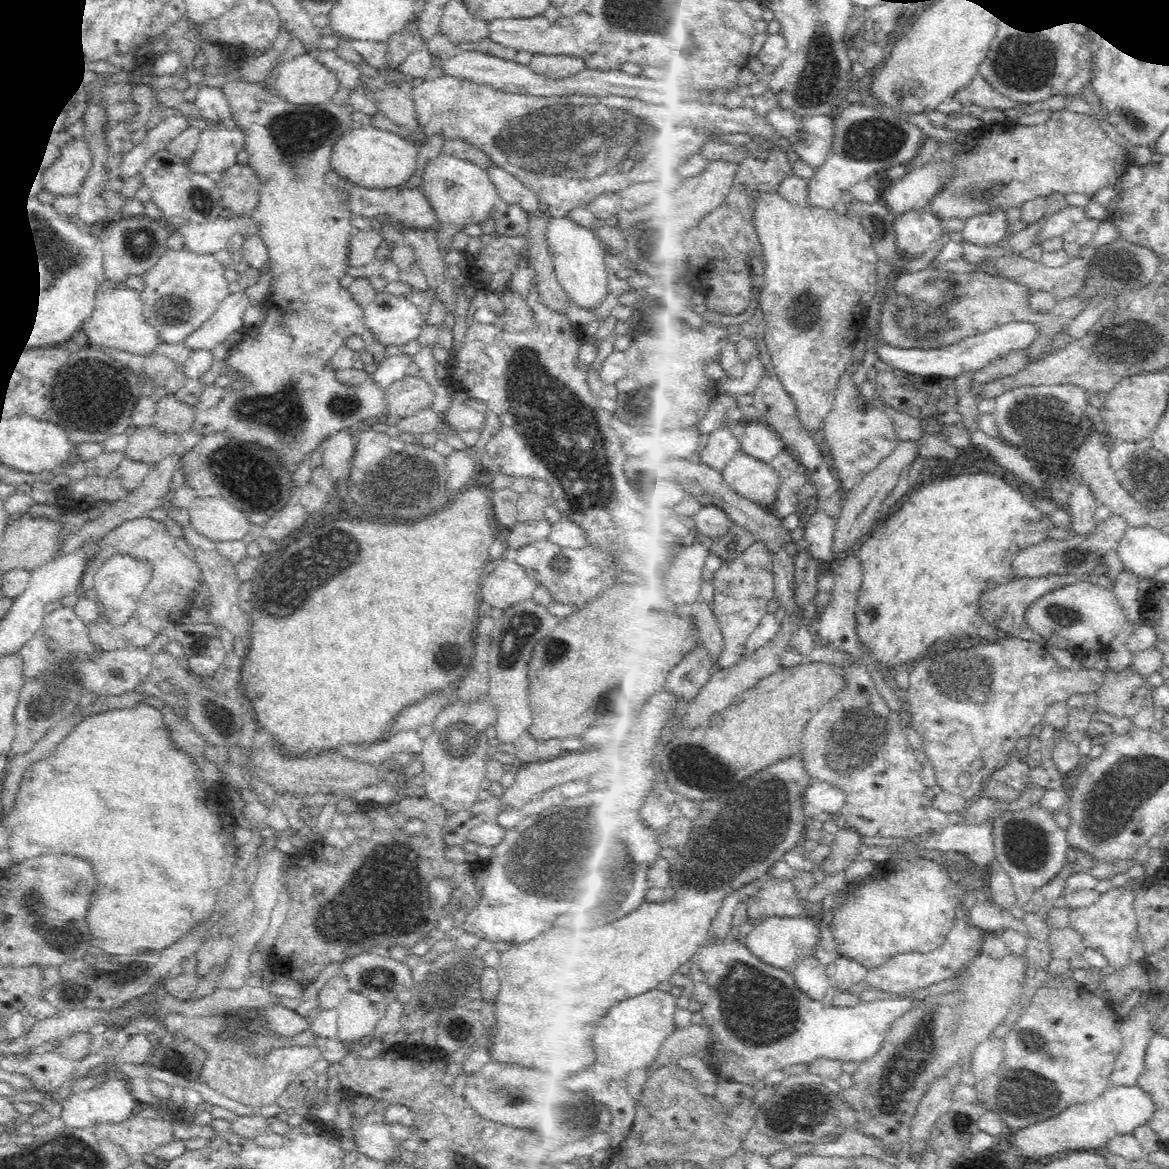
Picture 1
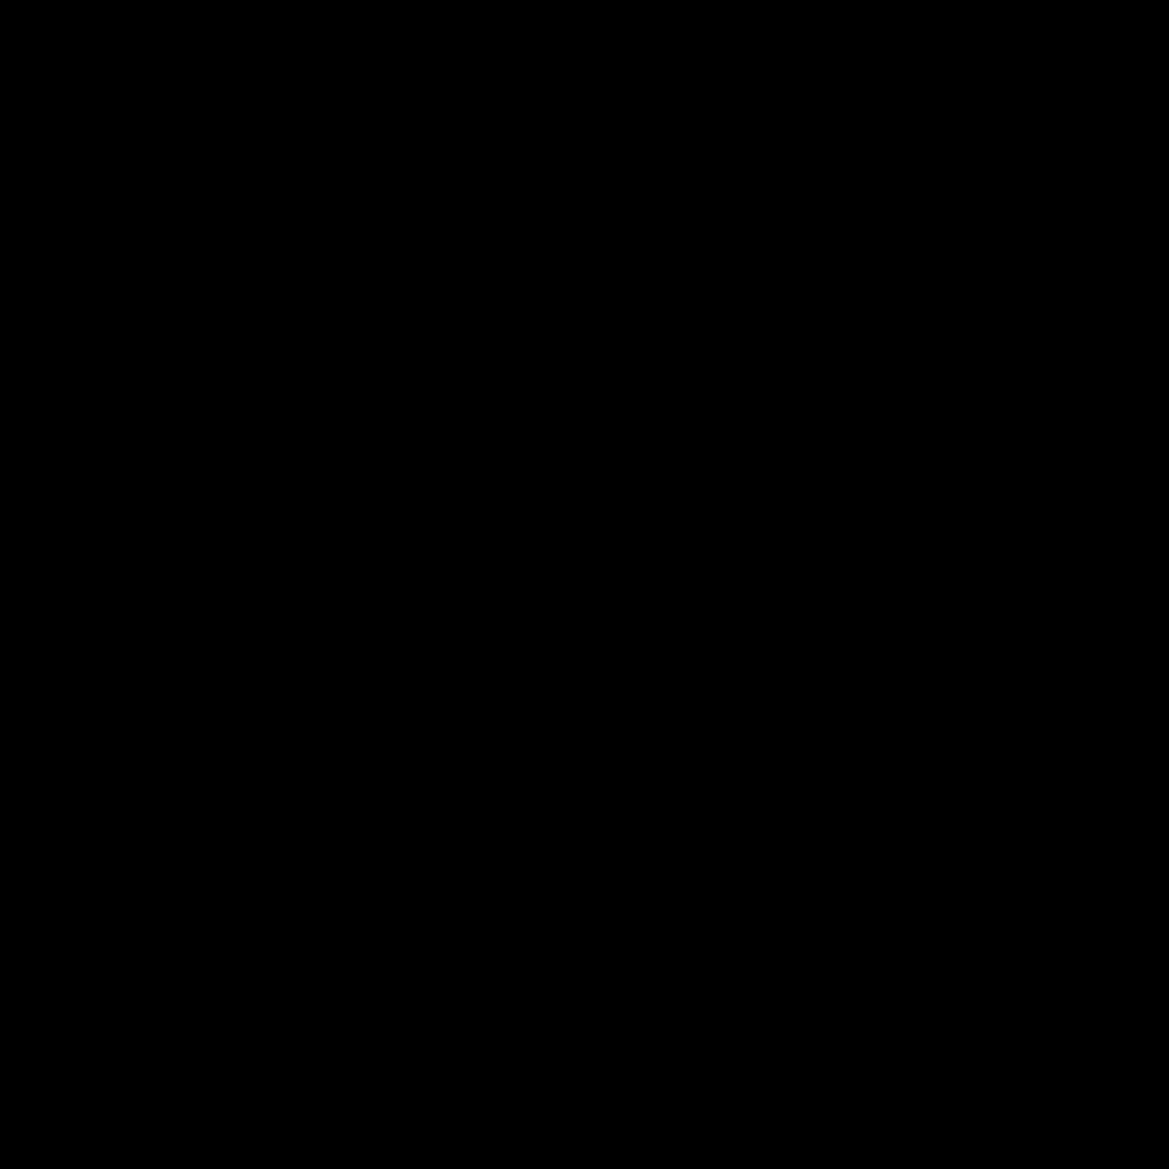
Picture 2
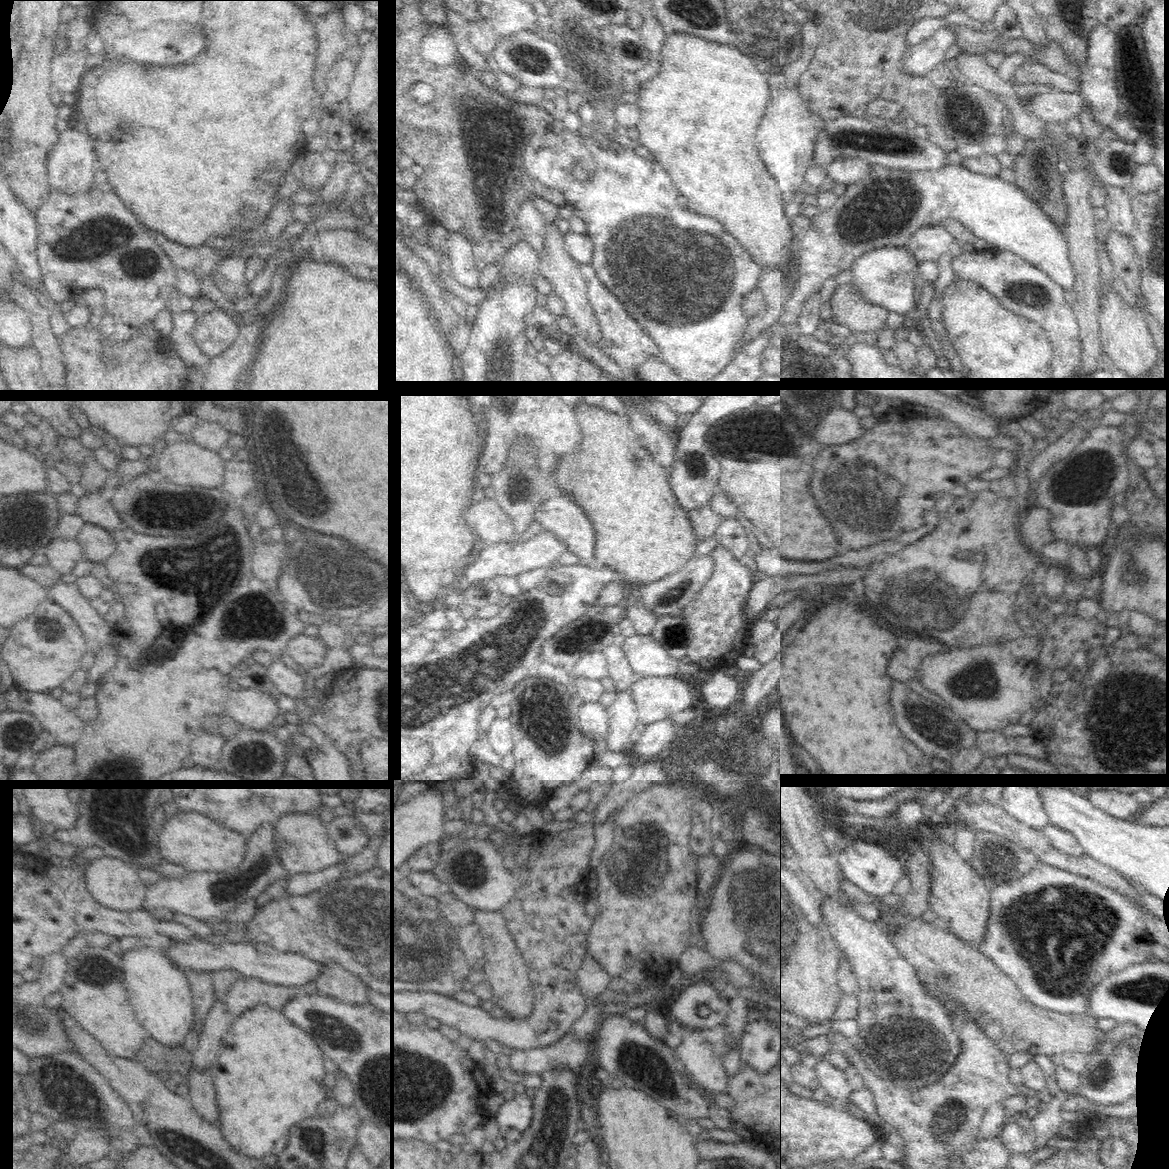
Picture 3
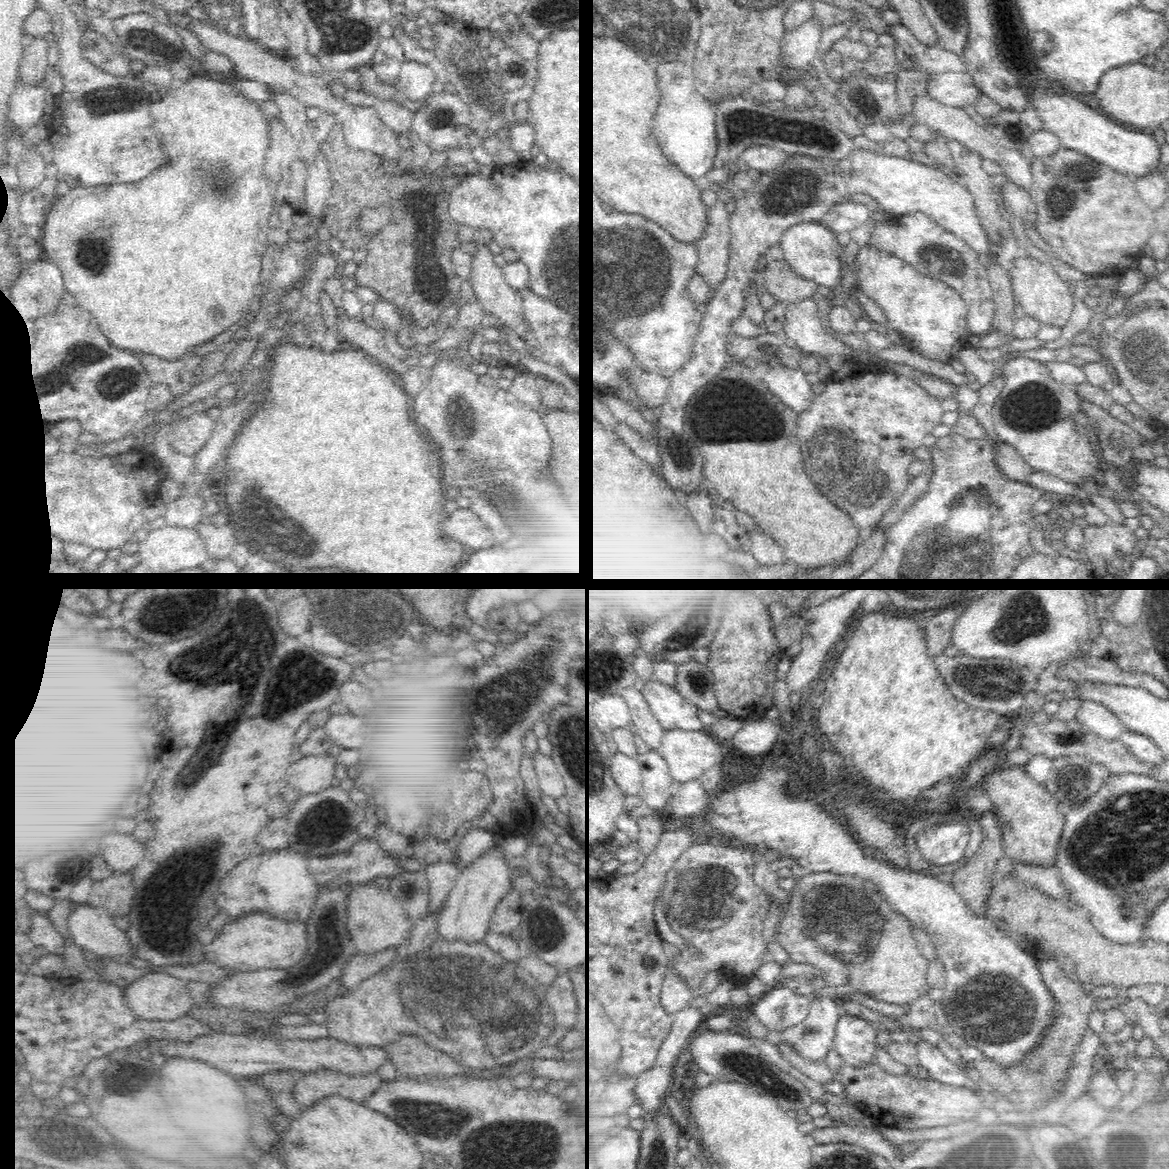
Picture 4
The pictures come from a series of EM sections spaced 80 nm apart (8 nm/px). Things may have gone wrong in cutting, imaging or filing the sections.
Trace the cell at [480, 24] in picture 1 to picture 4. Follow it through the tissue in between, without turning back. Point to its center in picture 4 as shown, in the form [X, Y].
[316, 1084]

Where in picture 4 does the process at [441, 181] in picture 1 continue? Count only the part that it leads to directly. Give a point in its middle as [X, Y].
[376, 921]

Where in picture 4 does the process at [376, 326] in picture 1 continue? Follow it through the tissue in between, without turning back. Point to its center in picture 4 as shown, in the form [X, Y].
[312, 774]

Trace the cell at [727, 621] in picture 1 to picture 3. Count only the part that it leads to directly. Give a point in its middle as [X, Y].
[719, 617]

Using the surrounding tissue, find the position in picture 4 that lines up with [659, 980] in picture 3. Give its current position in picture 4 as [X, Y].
[739, 987]

